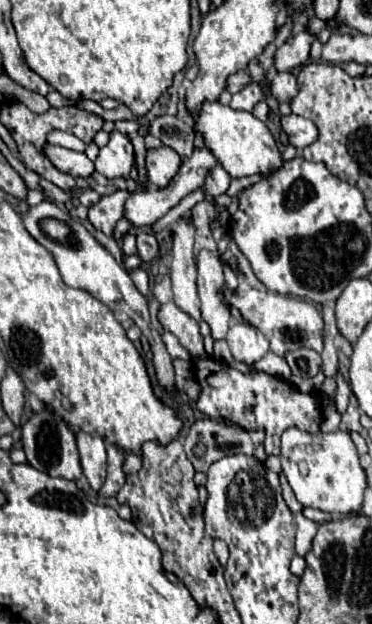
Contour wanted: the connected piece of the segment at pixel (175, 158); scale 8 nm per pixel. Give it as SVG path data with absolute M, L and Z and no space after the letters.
M160 147L160 149L150 149L146 155L146 171L148 171L148 181L166 187L168 181L178 173L180 169L180 155L170 149L170 147Z

